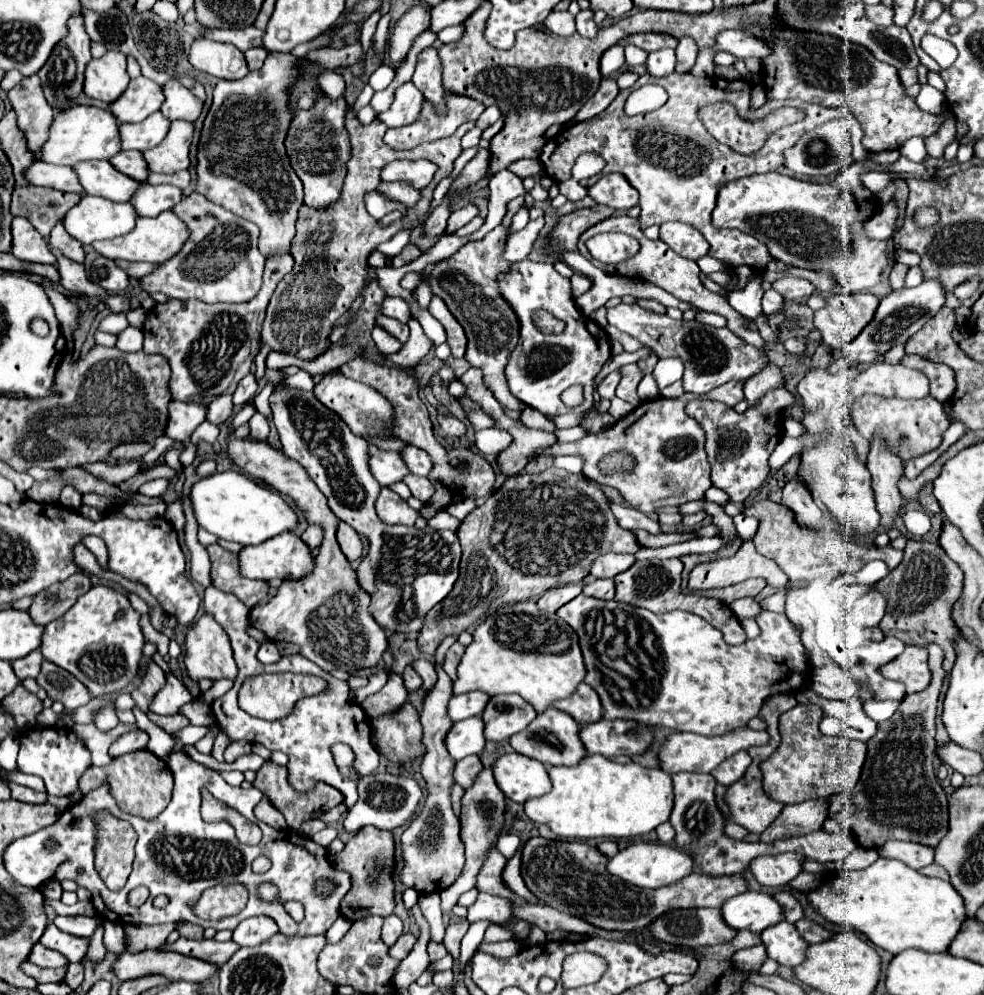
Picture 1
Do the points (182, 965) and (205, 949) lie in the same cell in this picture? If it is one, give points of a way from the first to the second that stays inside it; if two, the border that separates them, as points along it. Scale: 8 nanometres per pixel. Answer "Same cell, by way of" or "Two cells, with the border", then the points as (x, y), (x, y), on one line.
Two cells, with the border (158, 950), (178, 952), (179, 954), (184, 954), (185, 956), (192, 956), (193, 958), (206, 960), (206, 963), (216, 964), (219, 967)

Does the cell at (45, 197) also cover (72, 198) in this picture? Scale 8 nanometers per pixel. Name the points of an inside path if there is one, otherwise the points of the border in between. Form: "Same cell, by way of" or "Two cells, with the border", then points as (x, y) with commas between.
Same cell, by way of (67, 201)

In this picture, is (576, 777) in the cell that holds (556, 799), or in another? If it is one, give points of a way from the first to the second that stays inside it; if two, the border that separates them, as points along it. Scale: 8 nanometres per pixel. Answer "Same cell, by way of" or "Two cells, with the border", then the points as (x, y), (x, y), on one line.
Same cell, by way of (575, 798)

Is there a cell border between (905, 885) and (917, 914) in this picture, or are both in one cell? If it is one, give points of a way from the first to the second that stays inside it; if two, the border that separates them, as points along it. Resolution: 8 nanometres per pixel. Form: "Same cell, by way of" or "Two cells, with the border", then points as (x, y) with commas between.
Same cell, by way of (917, 908)

